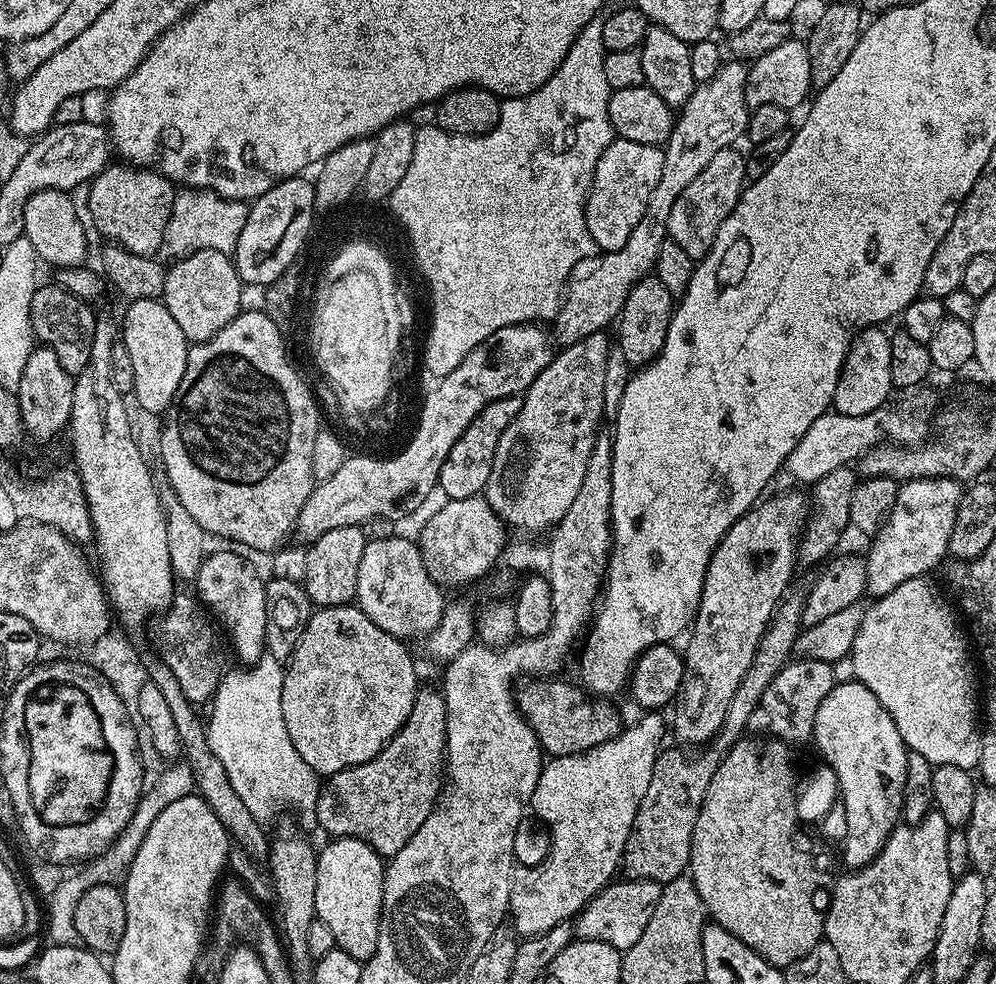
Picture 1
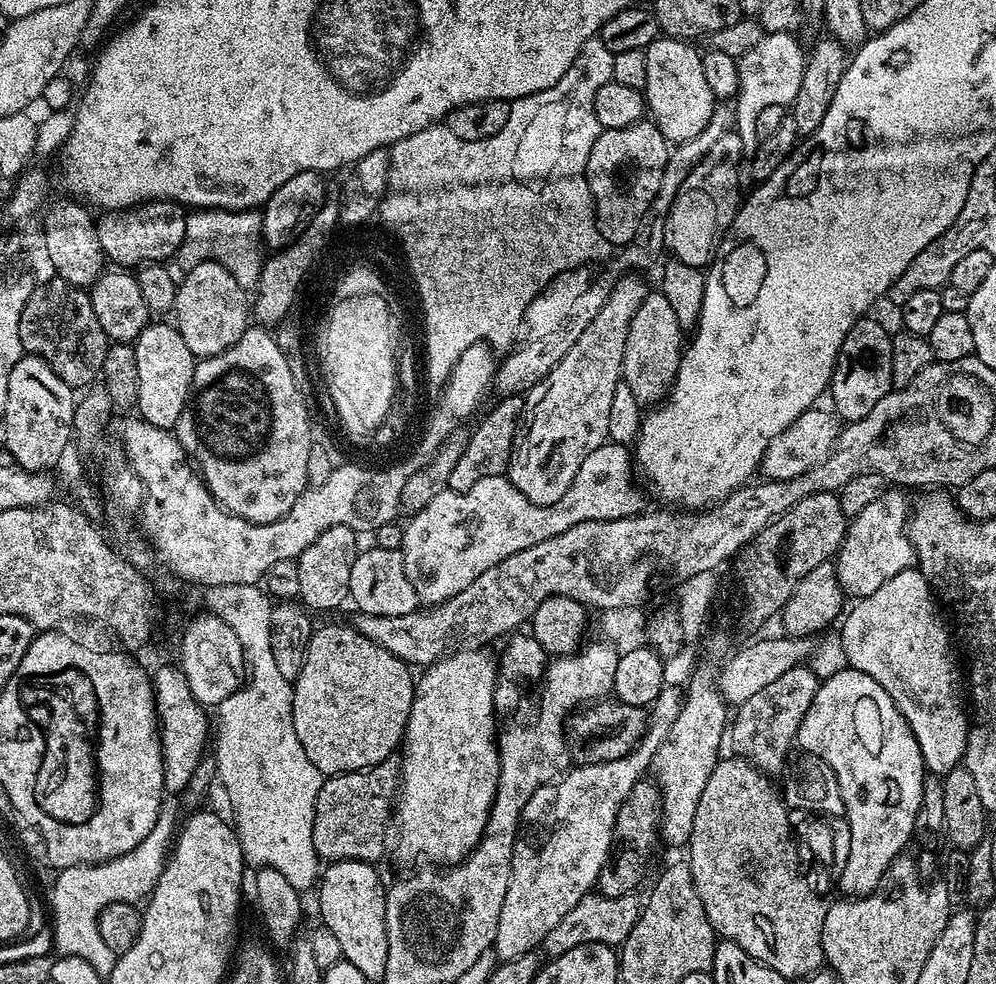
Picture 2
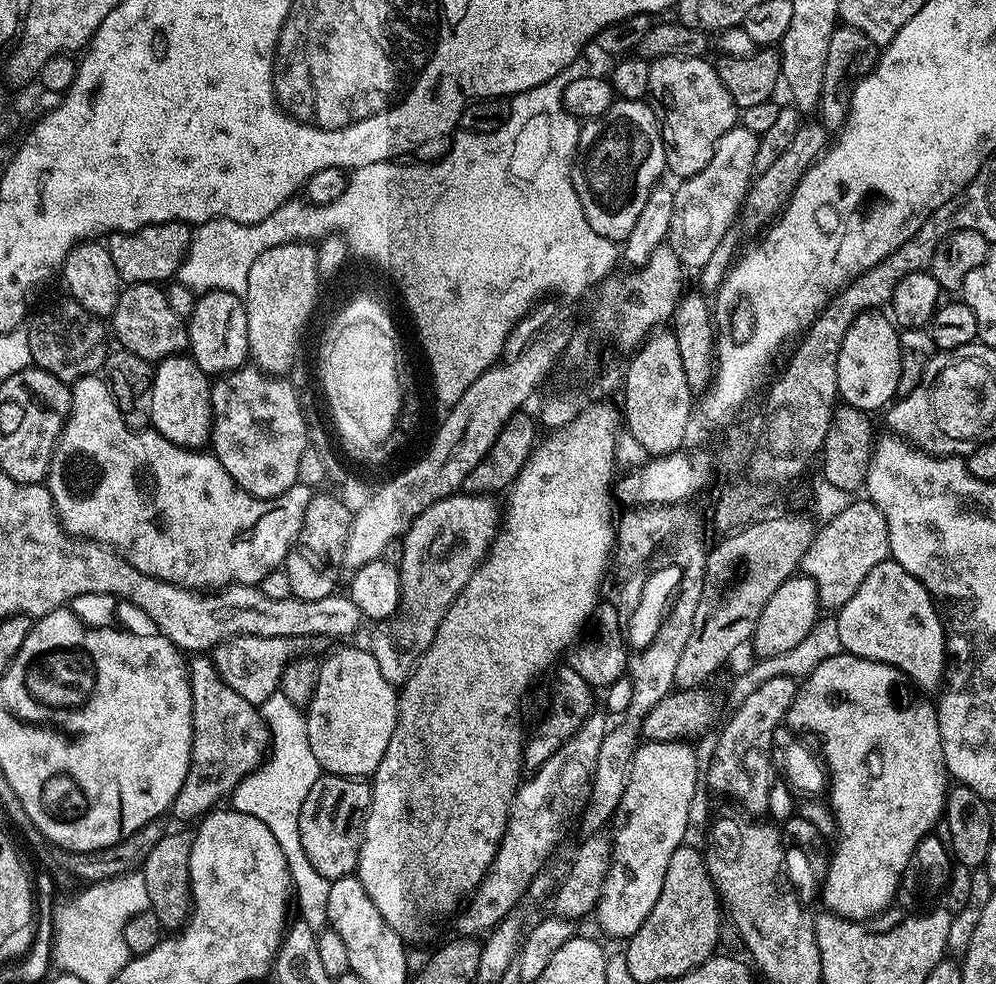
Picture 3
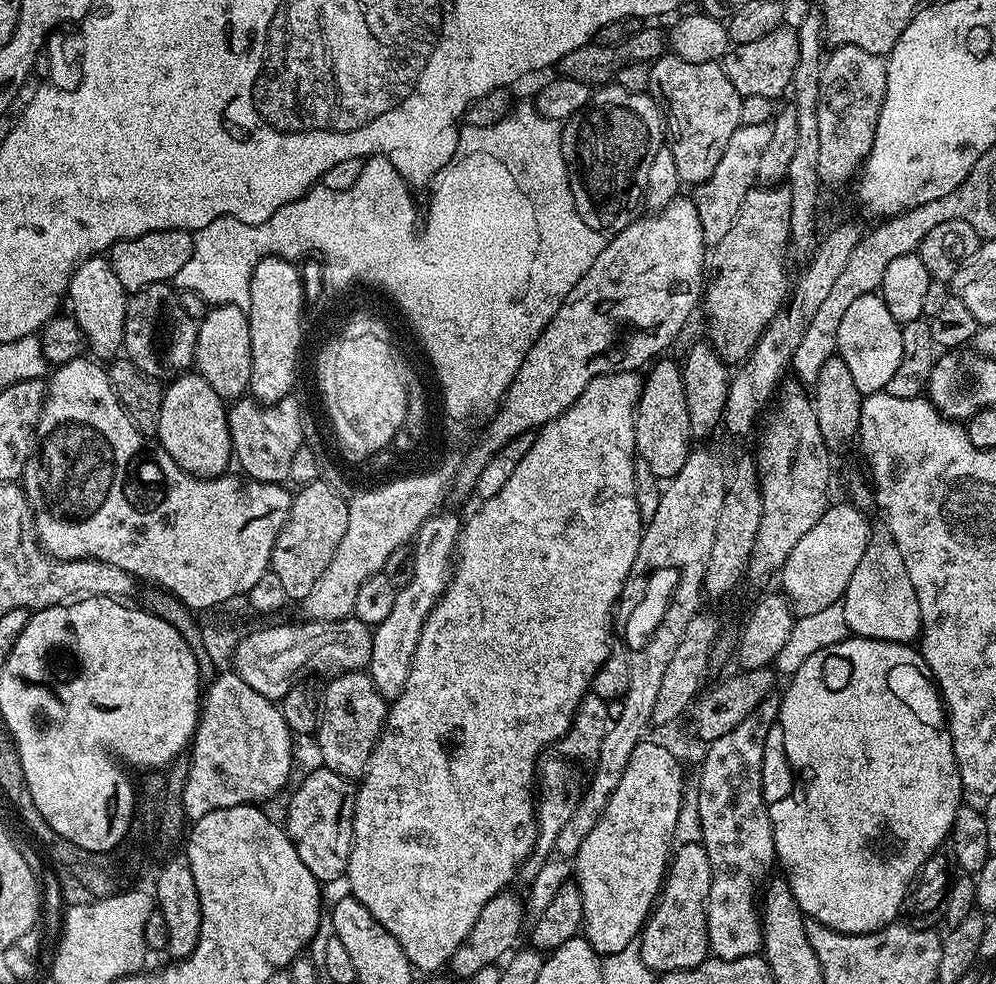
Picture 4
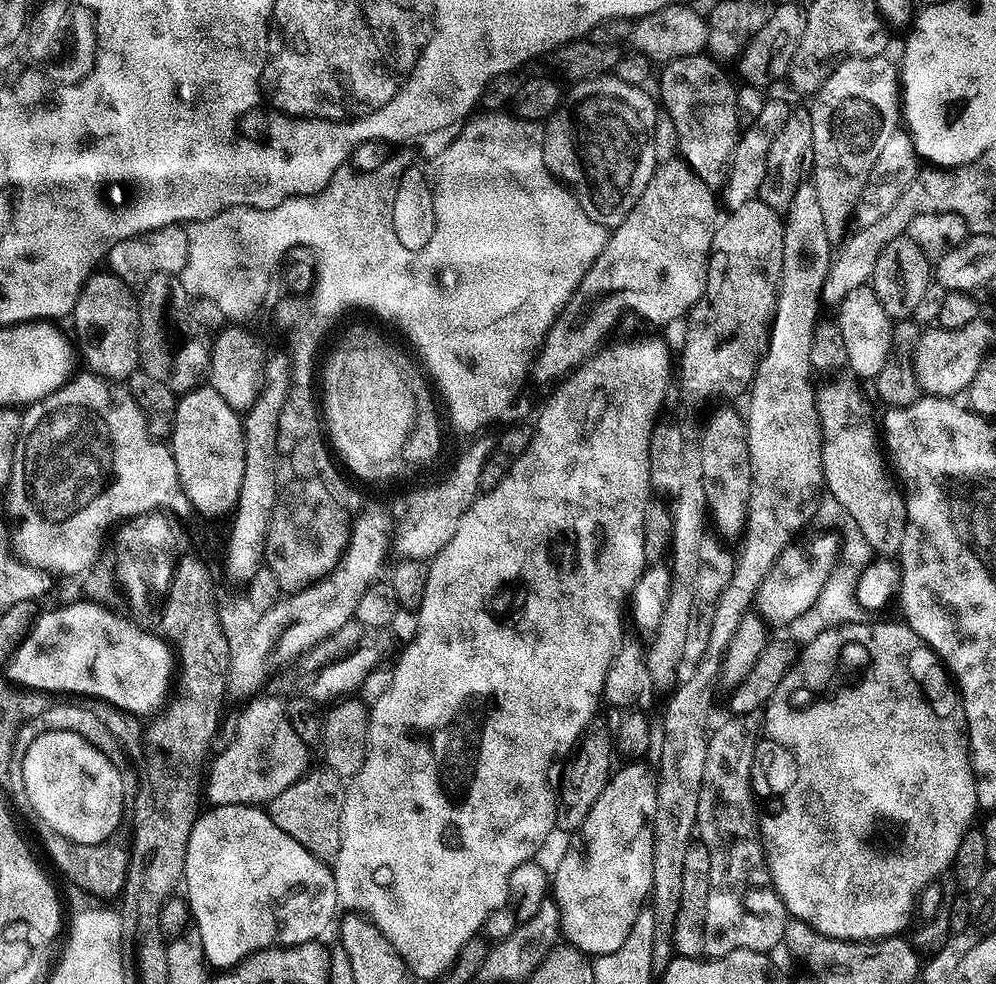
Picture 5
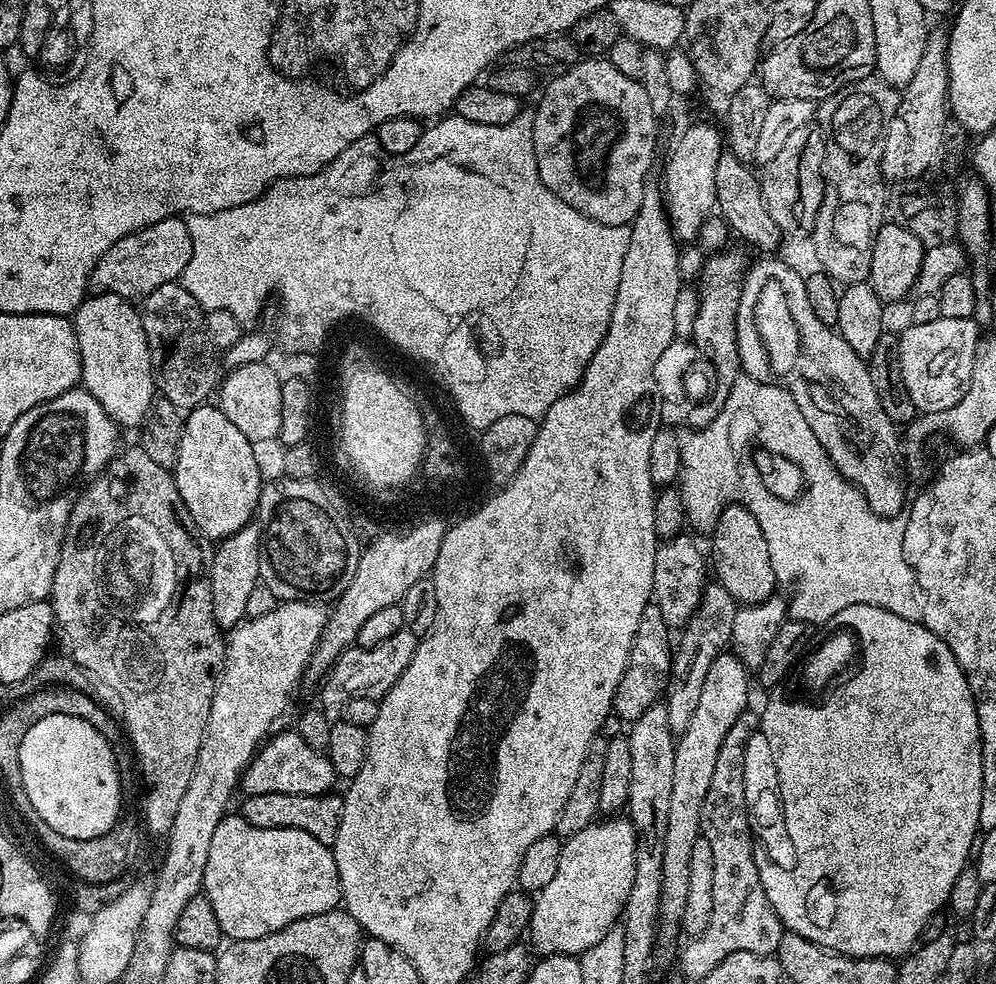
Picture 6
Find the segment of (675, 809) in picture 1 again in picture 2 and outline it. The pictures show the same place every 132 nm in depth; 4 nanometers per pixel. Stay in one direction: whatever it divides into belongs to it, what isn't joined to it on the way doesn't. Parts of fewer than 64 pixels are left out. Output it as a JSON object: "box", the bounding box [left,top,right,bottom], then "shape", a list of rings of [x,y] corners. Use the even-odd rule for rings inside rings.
{"box":[596,778,660,898],"shape":[[[645,778],[636,783],[634,790],[630,790],[618,810],[612,835],[612,850],[596,879],[599,895],[610,898],[633,895],[637,891],[635,888],[644,880],[644,871],[652,860],[656,840],[658,844],[660,839],[660,790],[651,779]]]}

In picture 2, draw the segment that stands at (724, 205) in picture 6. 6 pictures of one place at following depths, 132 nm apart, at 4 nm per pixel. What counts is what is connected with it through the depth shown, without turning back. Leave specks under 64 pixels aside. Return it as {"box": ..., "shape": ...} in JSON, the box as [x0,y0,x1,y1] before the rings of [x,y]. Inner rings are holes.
{"box":[642,38,718,146],"shape":[[[658,38],[649,48],[644,49],[646,54],[646,86],[642,90],[646,101],[647,111],[650,113],[651,123],[664,135],[669,145],[675,146],[682,142],[690,142],[690,138],[698,138],[702,130],[710,122],[714,110],[718,107],[716,95],[710,90],[709,83],[702,71],[702,52],[696,49],[695,43],[675,38]]]}

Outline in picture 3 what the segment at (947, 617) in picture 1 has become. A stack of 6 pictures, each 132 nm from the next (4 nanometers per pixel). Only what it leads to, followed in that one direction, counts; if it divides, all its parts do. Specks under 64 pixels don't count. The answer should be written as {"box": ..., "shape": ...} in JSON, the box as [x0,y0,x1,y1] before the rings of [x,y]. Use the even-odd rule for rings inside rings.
{"box":[835,558,946,693],"shape":[[[889,558],[874,566],[874,570],[866,574],[862,586],[854,590],[854,598],[839,608],[835,617],[843,651],[879,664],[889,664],[921,693],[935,693],[943,685],[946,679],[946,641],[940,609],[926,586],[922,586],[922,582],[911,576],[897,560]]]}

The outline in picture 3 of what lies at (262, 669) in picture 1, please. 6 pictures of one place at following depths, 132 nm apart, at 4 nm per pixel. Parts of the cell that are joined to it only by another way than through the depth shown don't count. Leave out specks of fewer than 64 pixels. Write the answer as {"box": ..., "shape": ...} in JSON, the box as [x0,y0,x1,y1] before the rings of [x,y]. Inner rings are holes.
{"box":[231,690,332,931],"shape":[[[278,690],[273,696],[266,698],[264,704],[259,705],[258,711],[268,727],[270,751],[231,792],[231,807],[242,814],[250,814],[250,818],[258,818],[258,822],[262,822],[262,826],[266,826],[266,830],[274,834],[290,872],[292,892],[295,901],[296,898],[298,900],[299,919],[313,930],[319,931],[327,925],[326,907],[332,881],[323,878],[306,857],[299,833],[299,817],[306,796],[321,776],[322,769],[310,747],[307,715],[299,705],[290,702]]]}

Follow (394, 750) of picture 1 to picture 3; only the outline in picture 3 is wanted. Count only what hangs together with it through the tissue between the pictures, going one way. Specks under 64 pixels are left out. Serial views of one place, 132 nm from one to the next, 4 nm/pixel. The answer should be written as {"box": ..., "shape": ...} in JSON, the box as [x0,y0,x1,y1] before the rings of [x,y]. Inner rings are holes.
{"box":[299,774,372,881],"shape":[[[321,774],[314,782],[313,789],[310,790],[310,794],[306,796],[304,805],[302,805],[299,833],[306,857],[323,878],[333,881],[355,873],[356,863],[360,857],[360,844],[364,841],[364,819],[368,816],[371,805],[372,786],[367,779]]]}

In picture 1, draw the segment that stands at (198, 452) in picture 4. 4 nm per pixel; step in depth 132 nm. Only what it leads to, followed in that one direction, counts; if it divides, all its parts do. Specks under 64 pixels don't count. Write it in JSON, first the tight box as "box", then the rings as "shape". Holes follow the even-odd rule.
{"box":[122,300,190,414],"shape":[[[134,300],[127,305],[122,320],[122,339],[134,362],[132,392],[144,412],[163,414],[172,405],[174,394],[186,374],[186,358],[190,341],[182,334],[182,326],[174,322],[174,314],[160,300]]]}

